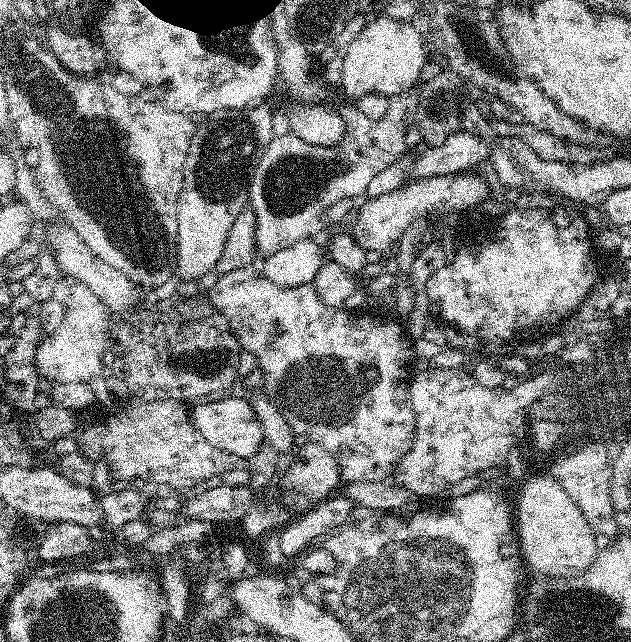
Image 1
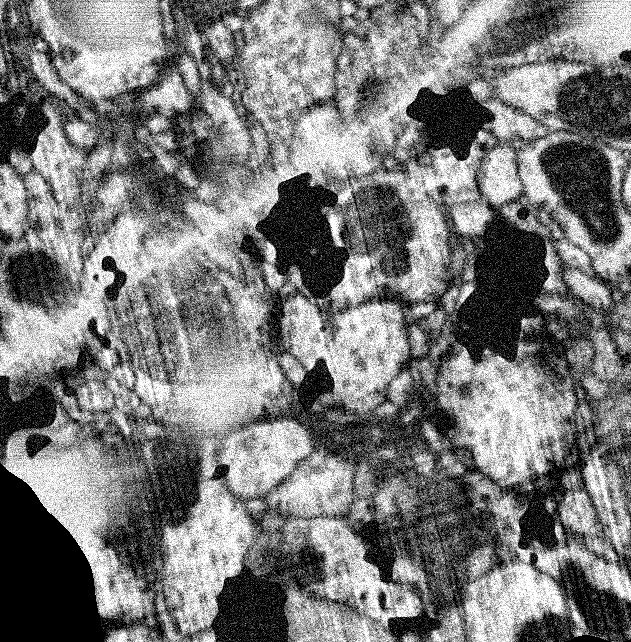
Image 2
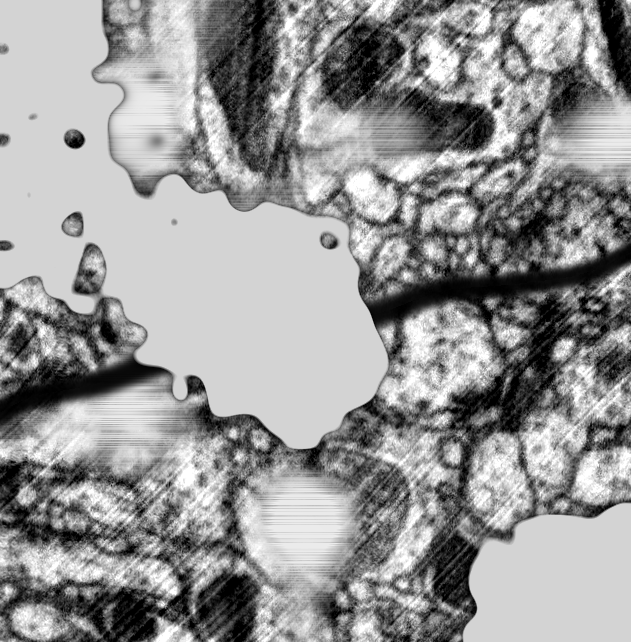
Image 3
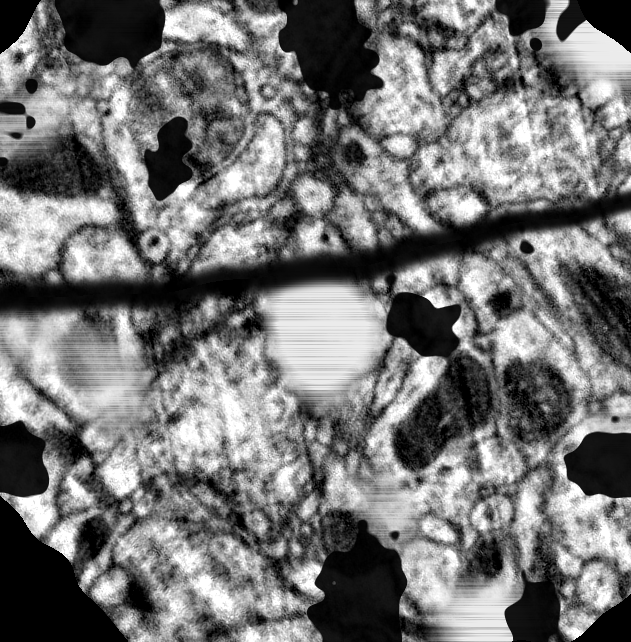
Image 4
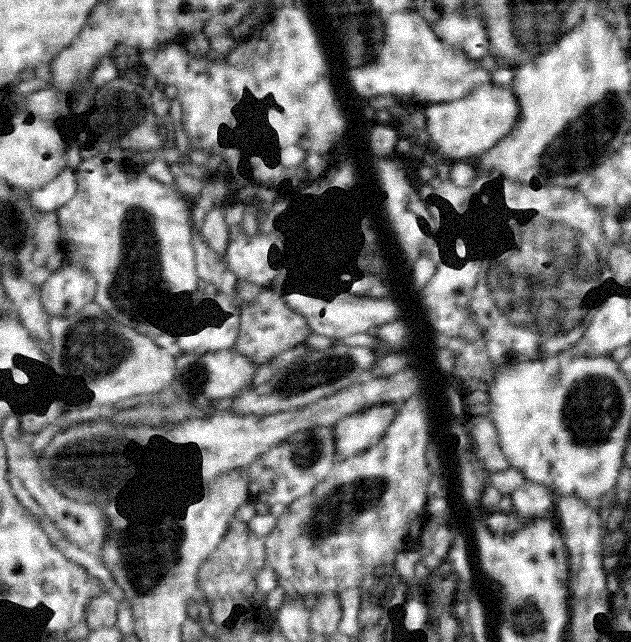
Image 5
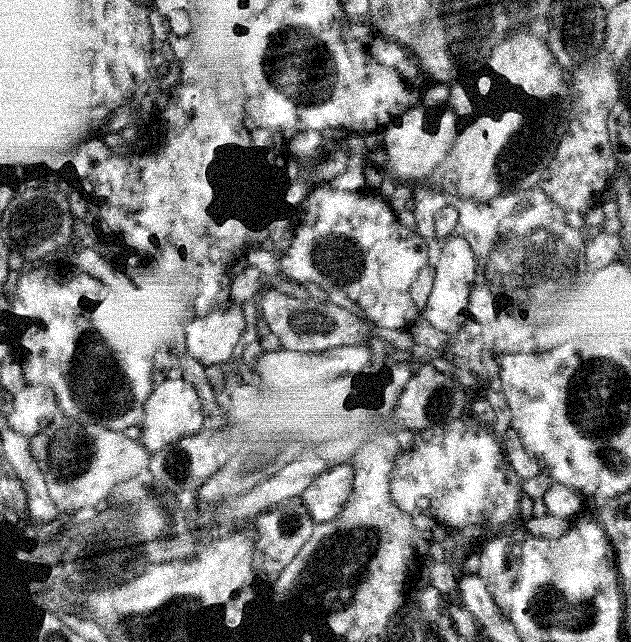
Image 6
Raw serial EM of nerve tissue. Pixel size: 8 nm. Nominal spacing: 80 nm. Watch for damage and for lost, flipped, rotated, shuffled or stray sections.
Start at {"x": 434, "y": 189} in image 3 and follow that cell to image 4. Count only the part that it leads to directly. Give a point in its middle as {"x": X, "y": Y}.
{"x": 398, "y": 359}

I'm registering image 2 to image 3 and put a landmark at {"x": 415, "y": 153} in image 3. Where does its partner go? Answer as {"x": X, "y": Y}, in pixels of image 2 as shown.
{"x": 558, "y": 192}

